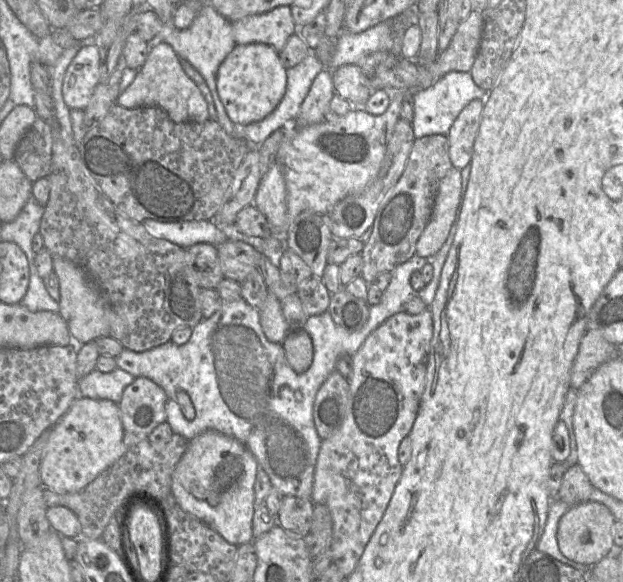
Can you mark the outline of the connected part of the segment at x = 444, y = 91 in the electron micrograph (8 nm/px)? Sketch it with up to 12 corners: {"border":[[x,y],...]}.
{"border":[[452,71],[412,98],[416,139],[447,136],[488,92]]}

